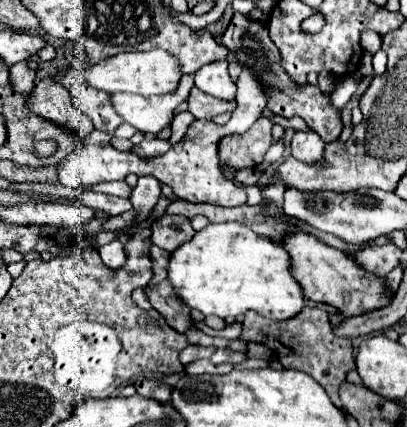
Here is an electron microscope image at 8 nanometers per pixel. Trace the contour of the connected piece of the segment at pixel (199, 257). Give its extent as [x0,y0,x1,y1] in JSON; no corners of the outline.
[168,222,304,320]

